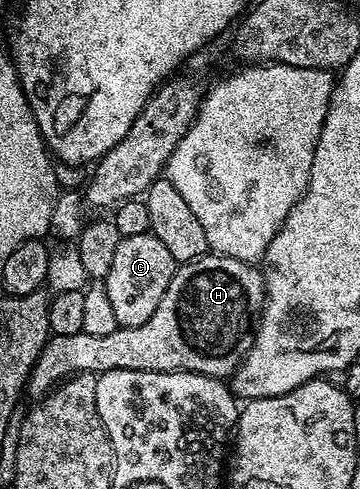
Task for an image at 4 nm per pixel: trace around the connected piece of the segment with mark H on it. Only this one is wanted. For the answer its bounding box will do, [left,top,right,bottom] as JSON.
[28,255,265,399]

